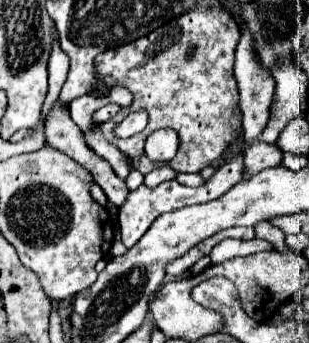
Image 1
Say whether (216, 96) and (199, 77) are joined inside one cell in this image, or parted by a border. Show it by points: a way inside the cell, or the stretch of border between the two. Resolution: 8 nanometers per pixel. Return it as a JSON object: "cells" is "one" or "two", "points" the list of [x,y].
{"cells":"one","points":[[205,89]]}

